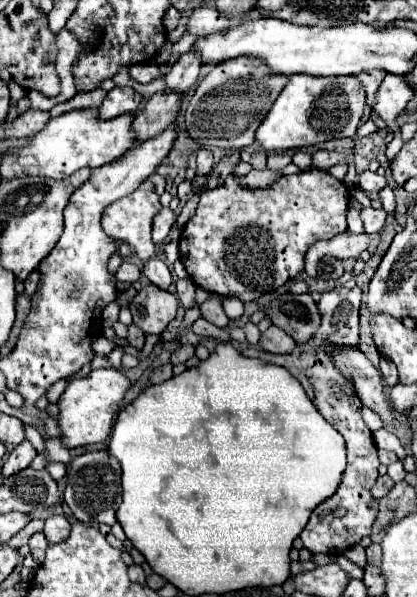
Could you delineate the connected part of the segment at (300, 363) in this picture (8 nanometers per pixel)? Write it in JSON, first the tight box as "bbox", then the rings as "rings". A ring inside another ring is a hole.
{"bbox":[243,288,379,554],"rings":[[[333,288],[329,292],[321,294],[319,300],[319,312],[321,312],[321,326],[317,334],[305,342],[297,344],[291,354],[269,354],[259,348],[247,348],[243,350],[245,356],[253,356],[277,366],[287,368],[291,374],[297,374],[297,380],[303,384],[307,396],[313,400],[315,408],[321,412],[321,416],[337,430],[343,434],[347,442],[347,470],[345,476],[339,484],[339,490],[335,496],[325,500],[317,510],[313,510],[305,530],[301,532],[301,540],[305,548],[311,554],[341,554],[349,546],[355,546],[361,542],[363,536],[371,534],[371,526],[377,516],[377,500],[369,494],[369,488],[379,476],[379,458],[377,458],[377,448],[371,436],[371,430],[361,418],[361,400],[353,398],[353,388],[349,386],[349,380],[333,366],[331,358],[331,348],[335,346],[359,346],[359,306],[361,306],[361,290],[355,288]]]}

